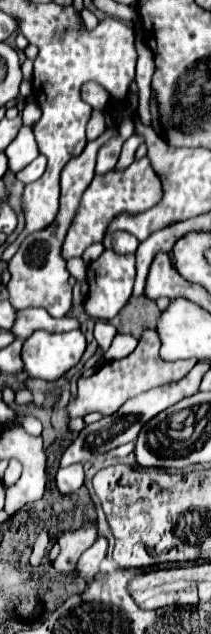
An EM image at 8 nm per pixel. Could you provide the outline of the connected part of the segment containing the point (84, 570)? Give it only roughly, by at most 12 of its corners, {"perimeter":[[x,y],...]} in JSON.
{"perimeter":[[97,536],[77,570],[93,578],[107,554],[107,536]]}

